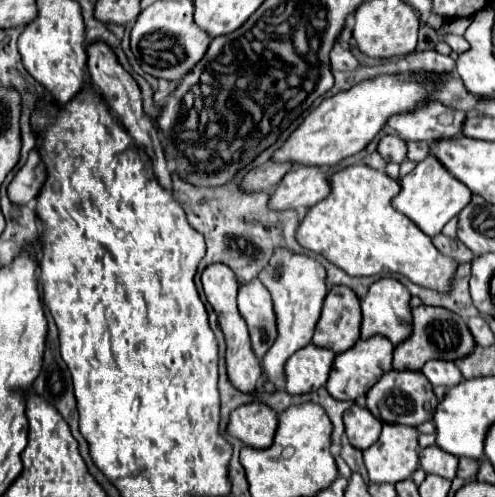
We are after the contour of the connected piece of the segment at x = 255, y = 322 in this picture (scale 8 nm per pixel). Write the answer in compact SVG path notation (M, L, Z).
M255 278L239 286L237 304L239 304L239 312L243 320L249 326L253 350L259 358L263 358L277 338L275 310L273 310L271 296L267 288Z

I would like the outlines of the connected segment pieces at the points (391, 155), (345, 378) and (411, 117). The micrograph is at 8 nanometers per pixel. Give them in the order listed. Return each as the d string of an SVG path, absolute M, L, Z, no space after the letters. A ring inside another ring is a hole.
M383 136L381 142L379 142L379 148L377 152L385 158L385 162L397 162L401 164L405 160L405 154L407 154L407 146L401 138L397 136Z
M373 336L369 340L359 340L347 352L337 354L335 364L331 368L331 374L329 374L329 380L325 384L327 392L335 400L349 400L349 402L353 402L357 396L365 396L369 392L369 388L385 372L391 370L391 354L393 354L393 344L385 336Z
M427 102L415 112L399 114L389 120L387 126L399 132L403 140L425 140L429 144L441 138L455 138L461 134L467 112L447 108L441 102Z

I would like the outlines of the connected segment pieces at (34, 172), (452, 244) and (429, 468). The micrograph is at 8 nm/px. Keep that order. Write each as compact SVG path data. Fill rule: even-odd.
M37 148L29 154L27 164L17 172L17 176L13 178L13 182L9 184L9 198L15 204L31 204L39 190L43 188L47 180L47 172L45 172L45 164L37 152Z
M439 234L433 238L433 244L439 252L453 256L457 262L471 262L473 260L473 252L463 242L459 242L457 238L453 240L453 238L447 238L445 234Z
M439 446L419 450L419 464L427 474L437 474L447 480L453 480L457 474L457 456L447 454Z

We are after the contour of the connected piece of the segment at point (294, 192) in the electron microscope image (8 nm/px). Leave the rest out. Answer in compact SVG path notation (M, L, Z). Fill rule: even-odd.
M295 166L275 186L271 194L271 208L287 210L299 206L315 206L331 192L329 174L319 166Z

